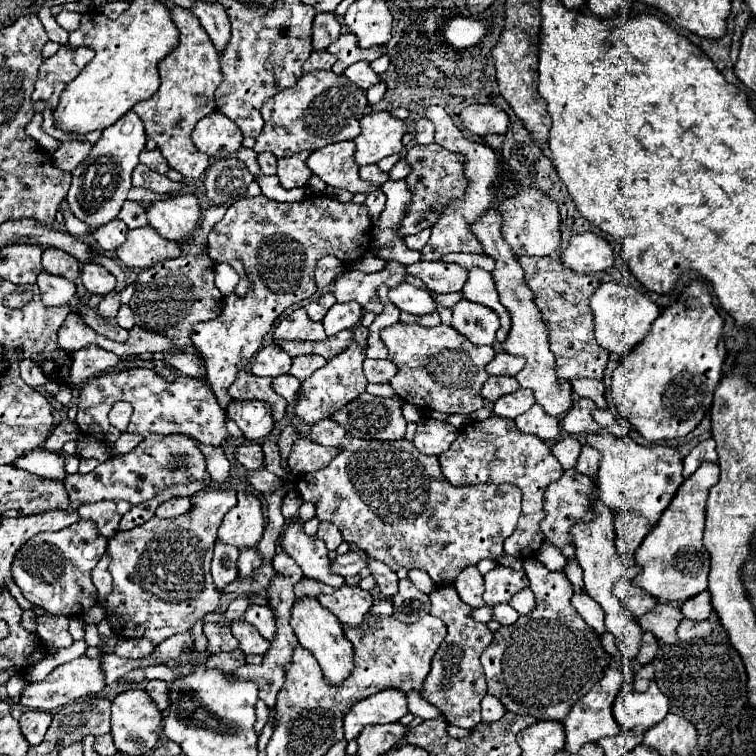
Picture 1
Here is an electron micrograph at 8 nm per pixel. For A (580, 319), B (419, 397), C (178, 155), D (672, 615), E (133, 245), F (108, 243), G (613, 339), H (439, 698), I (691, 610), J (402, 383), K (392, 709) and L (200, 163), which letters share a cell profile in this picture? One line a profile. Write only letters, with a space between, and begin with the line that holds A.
A
B J
C L
D
E
F
G
H
I
K

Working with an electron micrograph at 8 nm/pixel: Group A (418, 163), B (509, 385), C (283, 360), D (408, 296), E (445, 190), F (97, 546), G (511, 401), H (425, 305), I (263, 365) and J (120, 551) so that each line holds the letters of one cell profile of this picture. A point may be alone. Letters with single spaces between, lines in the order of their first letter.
A E
B
C I
D H
F
G
J

